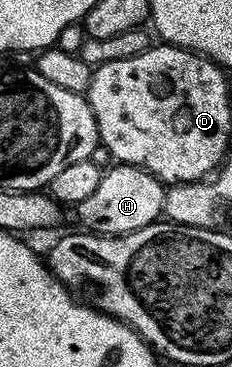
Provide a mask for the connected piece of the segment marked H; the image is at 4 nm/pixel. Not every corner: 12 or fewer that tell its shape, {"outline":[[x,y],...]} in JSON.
{"outline":[[116,162],[77,204],[92,235],[128,235],[163,215],[167,187]]}

